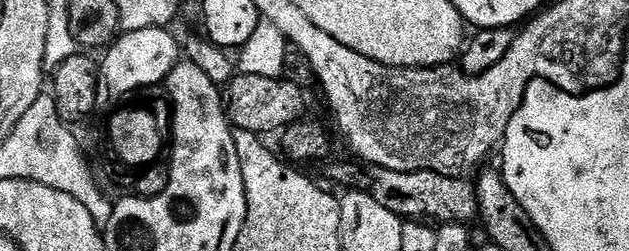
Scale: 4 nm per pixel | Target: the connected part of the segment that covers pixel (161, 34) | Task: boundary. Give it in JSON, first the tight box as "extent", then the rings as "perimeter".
{"extent":[100,26,180,98],"perimeter":[[[157,26],[156,28],[140,28],[119,33],[118,37],[105,47],[103,58],[100,58],[100,90],[103,95],[118,98],[121,94],[130,94],[133,90],[146,90],[149,86],[161,87],[166,78],[176,68],[180,61],[180,42],[170,35],[169,29]]]}

